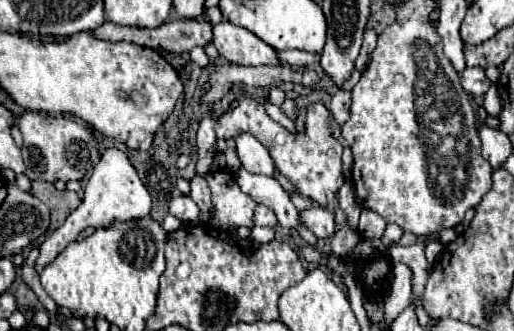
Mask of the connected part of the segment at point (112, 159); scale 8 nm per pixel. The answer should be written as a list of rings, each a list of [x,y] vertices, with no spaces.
[[[108,148],[102,152],[98,164],[92,168],[92,174],[90,174],[90,180],[84,188],[84,198],[82,198],[82,204],[66,218],[66,222],[56,228],[40,246],[40,256],[34,264],[34,270],[40,274],[62,250],[68,242],[76,240],[78,232],[82,232],[84,228],[88,226],[94,226],[94,228],[104,228],[104,226],[110,226],[114,220],[134,220],[134,218],[142,218],[142,216],[148,216],[150,214],[150,208],[152,208],[152,200],[150,200],[150,194],[148,190],[144,188],[136,168],[132,166],[132,162],[128,160],[128,154],[118,150],[118,148]]]

